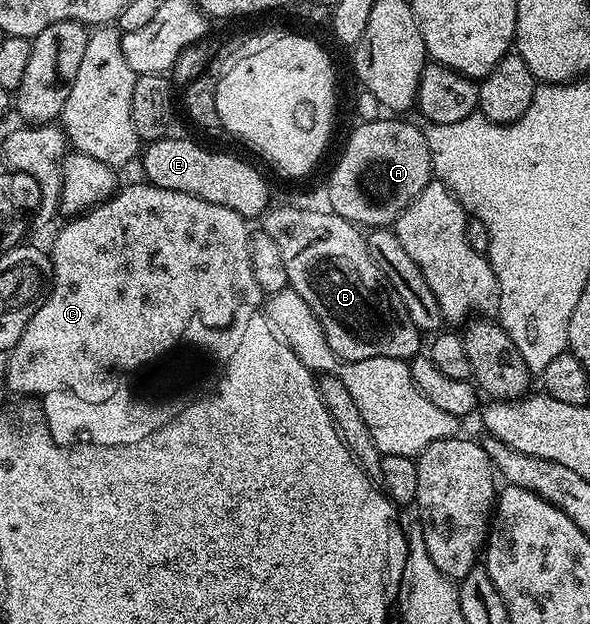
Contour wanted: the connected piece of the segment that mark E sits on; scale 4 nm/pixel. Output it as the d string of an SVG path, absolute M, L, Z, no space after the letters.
M171 139L152 140L142 149L146 183L156 184L165 190L181 190L181 194L193 194L193 198L237 210L237 214L245 218L259 218L267 211L267 180L249 161L231 152L210 152L191 140Z

